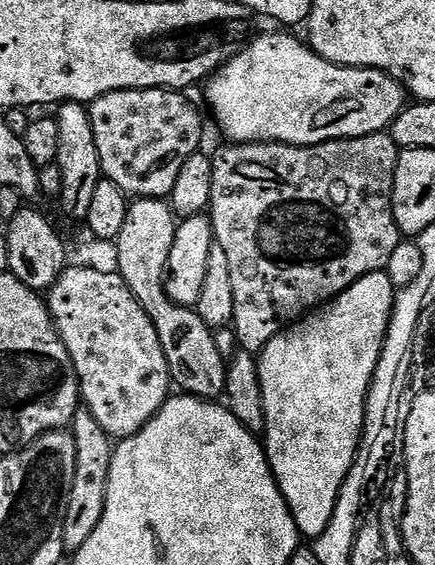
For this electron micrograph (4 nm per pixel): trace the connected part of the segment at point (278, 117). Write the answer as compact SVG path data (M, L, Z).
M286 33L290 35L262 35L259 37L251 38L250 42L247 43L245 49L240 52L236 57L232 57L224 66L218 68L216 74L209 80L208 86L210 88L206 91L206 99L210 102L210 107L214 110L214 119L218 122L218 127L223 131L224 134L227 135L229 142L234 145L273 145L276 143L284 143L288 147L315 147L316 145L320 145L321 143L327 143L328 141L332 141L333 139L355 139L356 137L364 137L365 135L376 135L382 132L385 132L387 128L389 128L391 123L396 121L396 117L404 110L406 110L408 106L408 92L402 84L398 83L391 75L384 74L383 71L373 71L372 69L368 69L367 67L341 67L339 63L329 63L325 59L323 55L317 55L314 51L314 48L307 45L305 42L302 43L300 40L294 36L294 33Z

